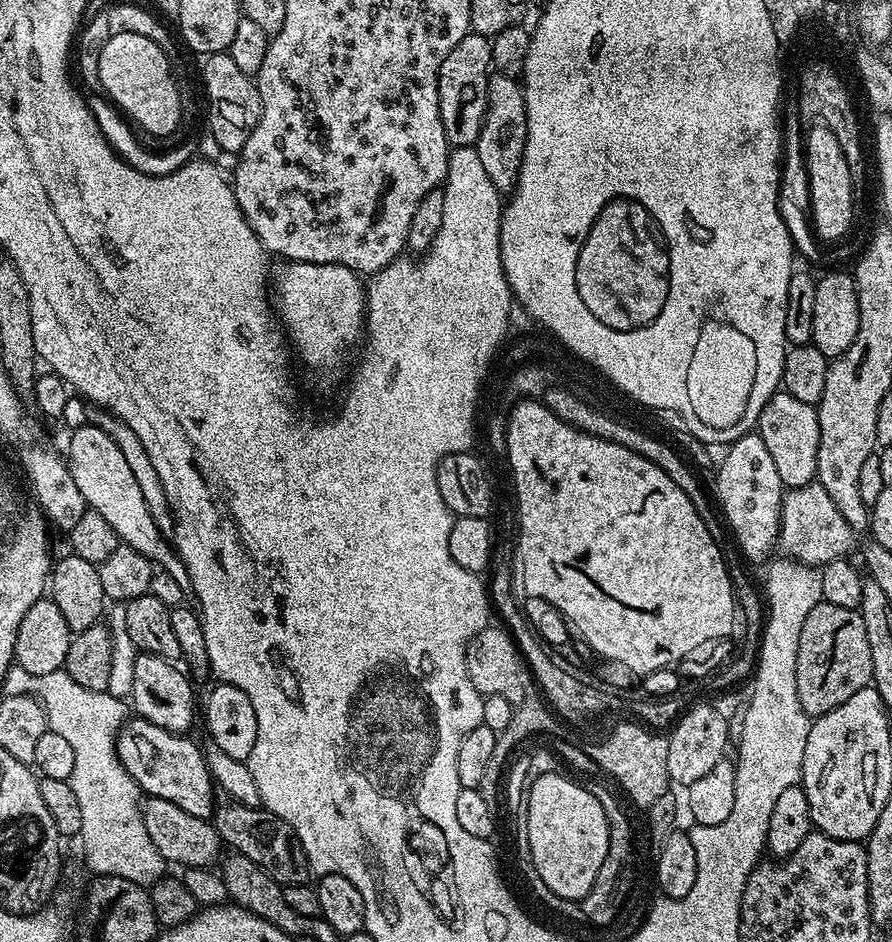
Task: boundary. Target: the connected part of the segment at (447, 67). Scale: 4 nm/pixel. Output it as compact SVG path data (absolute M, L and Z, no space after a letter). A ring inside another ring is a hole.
M474 31L446 54L438 74L438 114L442 118L442 130L446 130L446 138L452 148L471 148L475 145L478 134L482 130L484 115L488 112L488 82L493 75L492 41L487 36L480 36Z

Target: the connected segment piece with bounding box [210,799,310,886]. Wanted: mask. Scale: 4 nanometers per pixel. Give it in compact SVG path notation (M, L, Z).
M225 799L223 803L217 803L213 807L210 819L216 827L221 841L227 847L229 844L232 847L229 849L235 855L250 858L250 862L254 862L263 872L270 874L270 878L281 886L309 883L308 859L294 834L294 830L287 822L263 806L251 808L230 799Z

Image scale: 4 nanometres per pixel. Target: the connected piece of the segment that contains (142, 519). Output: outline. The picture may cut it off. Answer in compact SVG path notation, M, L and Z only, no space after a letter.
M95 422L84 424L75 429L68 440L66 463L74 478L74 486L82 490L85 505L91 511L102 514L106 522L118 534L118 538L127 547L138 550L148 560L155 562L166 574L170 574L179 584L188 584L188 571L171 543L164 541L156 520L152 517L152 508L144 497L144 488L132 469L126 453L120 449L120 444L104 428L99 428Z

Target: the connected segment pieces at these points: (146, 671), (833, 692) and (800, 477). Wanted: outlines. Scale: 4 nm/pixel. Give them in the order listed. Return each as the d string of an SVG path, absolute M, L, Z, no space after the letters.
M140 652L134 662L130 704L139 719L154 726L162 726L162 730L188 734L191 733L192 723L195 720L197 723L198 720L198 700L196 704L196 696L192 693L193 681L186 675L183 667L176 667L180 666L166 658L158 658L158 654Z
M821 602L818 606L814 606L814 610L810 610L810 614L806 614L806 622L802 622L802 634L798 638L798 658L796 659L796 685L798 686L798 702L802 702L802 710L806 710L806 714L810 718L815 718L826 714L830 710L834 710L834 706L842 706L842 702L846 702L846 698L850 698L854 694L858 694L858 690L869 687L872 683L872 663L870 662L870 642L866 639L866 622L860 617L859 611L855 608L847 608L846 606L834 606Z
M780 390L771 396L764 404L758 425L758 435L762 442L766 442L766 450L770 450L770 458L774 458L774 467L778 470L778 478L782 478L785 489L801 488L816 480L818 466L818 442L820 441L820 427L816 408L806 402L798 402L789 392Z

